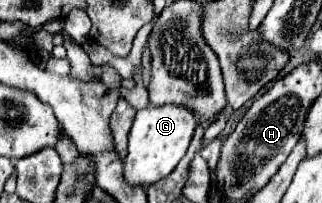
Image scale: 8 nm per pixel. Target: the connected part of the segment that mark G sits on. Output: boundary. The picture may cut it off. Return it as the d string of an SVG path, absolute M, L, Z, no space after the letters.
M183 104L147 106L139 110L129 132L129 148L125 156L125 176L129 184L149 186L169 176L185 156L195 128L197 128L197 114Z

